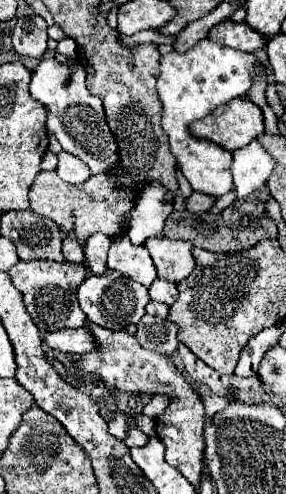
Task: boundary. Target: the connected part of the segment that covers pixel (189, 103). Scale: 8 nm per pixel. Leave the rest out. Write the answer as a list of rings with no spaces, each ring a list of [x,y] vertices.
[[[208,37],[198,41],[186,53],[172,51],[160,57],[156,91],[162,101],[162,127],[170,139],[170,151],[176,157],[182,175],[190,181],[194,191],[212,197],[228,193],[232,189],[232,153],[212,141],[194,137],[190,133],[190,123],[206,117],[214,107],[246,95],[260,71],[268,71],[268,65],[264,65],[254,53],[240,53],[226,45],[218,45]]]

